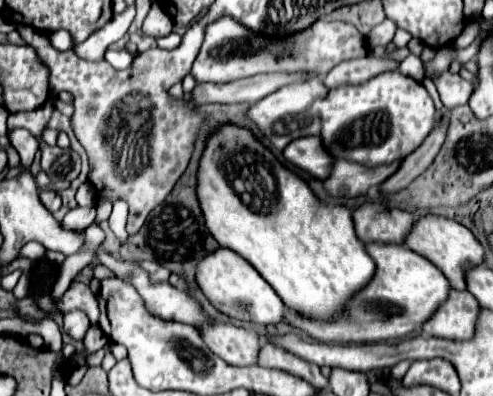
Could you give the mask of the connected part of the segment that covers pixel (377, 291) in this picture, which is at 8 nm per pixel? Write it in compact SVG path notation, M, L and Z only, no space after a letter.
M378 242L364 244L370 258L376 262L372 282L368 282L350 304L350 318L338 318L338 322L314 322L314 318L302 318L286 310L284 322L314 340L320 342L384 342L402 340L426 322L438 304L448 296L450 284L446 276L424 256L408 250L406 246L378 246Z

